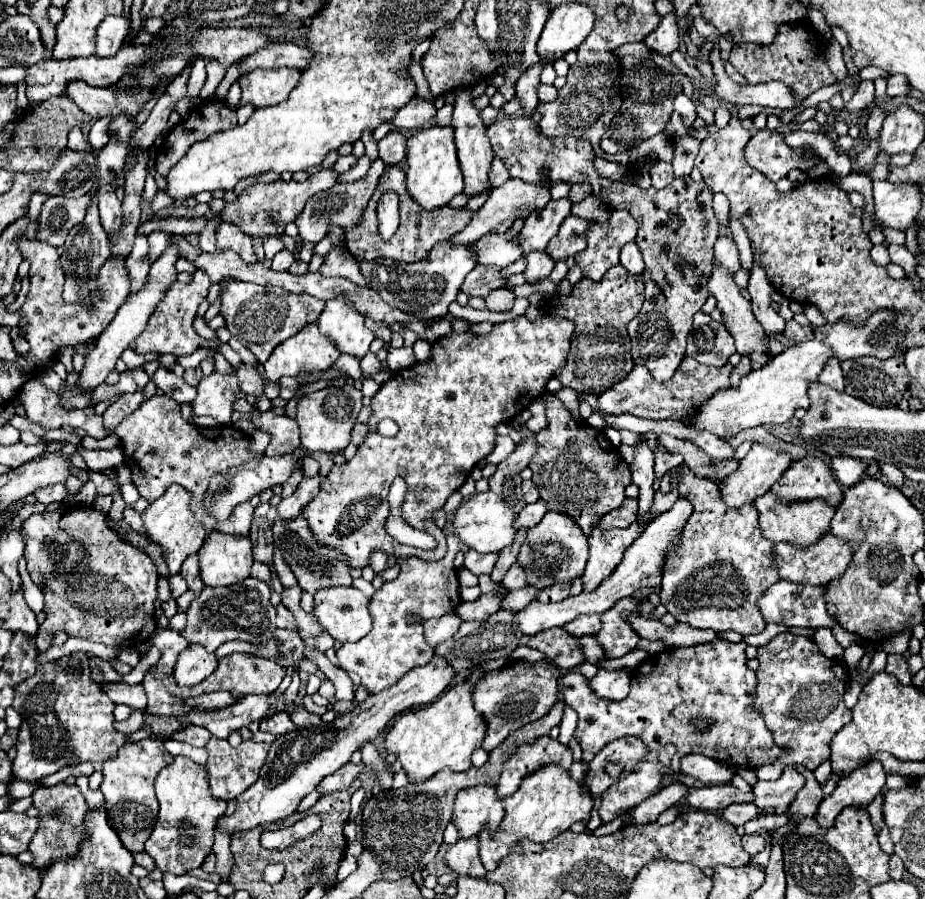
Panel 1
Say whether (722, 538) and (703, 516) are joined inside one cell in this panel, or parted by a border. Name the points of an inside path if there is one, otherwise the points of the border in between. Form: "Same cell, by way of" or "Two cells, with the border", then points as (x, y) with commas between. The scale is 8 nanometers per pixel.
Same cell, by way of (714, 520)

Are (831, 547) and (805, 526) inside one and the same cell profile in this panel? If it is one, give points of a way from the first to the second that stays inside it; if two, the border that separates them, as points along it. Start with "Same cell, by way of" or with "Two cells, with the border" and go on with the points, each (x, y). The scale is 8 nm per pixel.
Two cells, with the border (776, 544), (789, 542), (798, 548), (807, 548), (819, 542), (820, 538), (823, 538), (823, 535), (829, 531)

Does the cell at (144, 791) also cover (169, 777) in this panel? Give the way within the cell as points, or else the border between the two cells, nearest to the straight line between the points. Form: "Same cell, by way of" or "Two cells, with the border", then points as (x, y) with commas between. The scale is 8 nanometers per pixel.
Two cells, with the border (145, 851), (146, 840), (152, 834), (159, 814), (159, 802), (155, 795), (154, 782), (160, 770), (169, 766), (175, 757)

